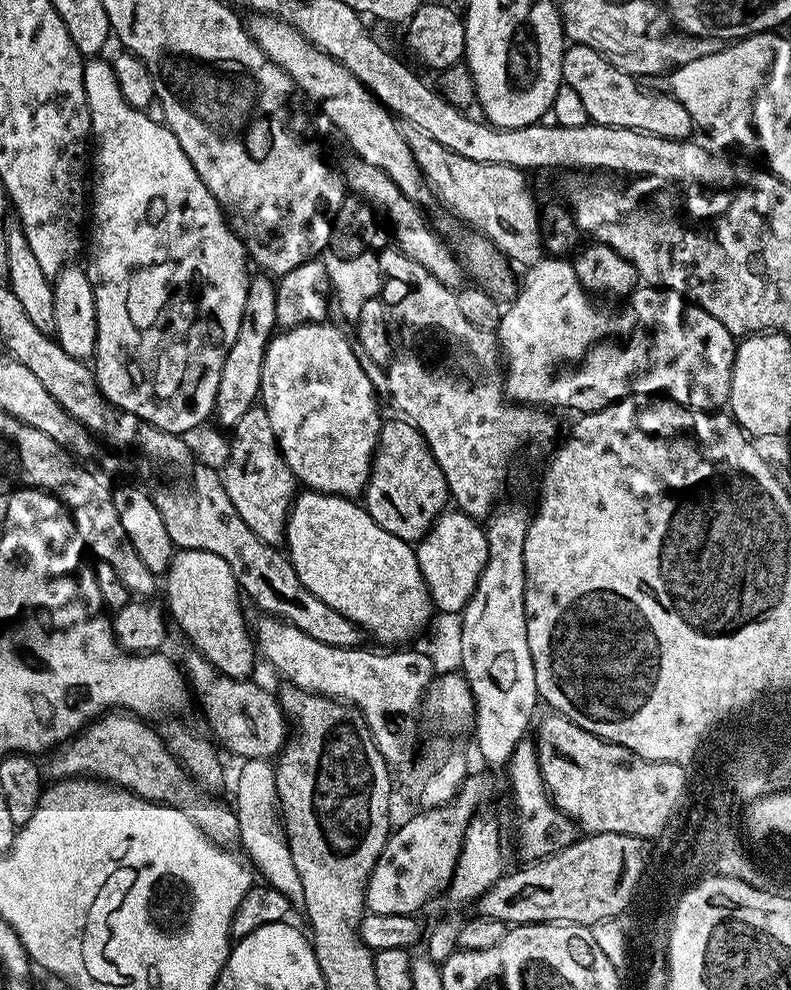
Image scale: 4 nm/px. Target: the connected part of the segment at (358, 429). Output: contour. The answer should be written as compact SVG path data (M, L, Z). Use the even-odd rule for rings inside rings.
M332 322L303 324L277 331L266 346L266 358L262 361L259 403L270 418L270 427L274 430L276 445L286 458L286 466L290 466L305 489L356 498L363 493L372 473L372 458L376 455L382 415L376 405L375 388L359 366L352 343Z

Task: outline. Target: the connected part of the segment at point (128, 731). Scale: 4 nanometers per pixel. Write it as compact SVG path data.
M113 710L96 717L71 740L59 745L47 757L46 776L49 781L91 778L117 788L125 788L144 800L154 804L169 804L182 810L210 842L221 846L237 843L240 831L235 807L215 800L215 795L201 789L200 785L181 768L180 763L170 754L161 733L151 728L147 719L134 716L131 712Z

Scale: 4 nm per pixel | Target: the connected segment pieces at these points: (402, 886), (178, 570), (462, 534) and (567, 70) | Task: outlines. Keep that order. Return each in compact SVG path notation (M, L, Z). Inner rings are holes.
M476 774L469 775L460 793L440 808L430 808L417 811L417 816L412 816L400 829L389 835L386 846L374 866L368 879L368 888L364 892L364 902L369 913L377 912L380 915L413 915L419 913L419 908L435 894L436 891L447 889L456 863L460 858L460 845L464 842L464 835L472 817L477 815L480 799L484 796L484 788Z
M179 549L163 577L162 592L163 588L168 599L167 615L174 624L176 619L177 626L192 643L189 645L201 652L216 671L235 680L249 679L256 660L258 664L258 649L249 625L248 628L244 625L244 612L240 609L242 593L226 561L206 550Z
M446 510L436 519L423 540L415 545L415 549L418 570L422 570L435 611L463 613L478 586L478 578L482 578L488 557L481 521L459 510Z
M569 43L565 47L562 58L562 74L564 75L563 83L568 84L570 90L578 93L578 98L582 98L582 102L586 106L586 114L593 124L622 126L626 130L658 134L662 138L670 138L671 140L687 140L693 135L694 125L690 114L686 114L686 106L682 106L682 102L678 102L670 94L665 94L663 91L661 91L662 93L644 93L636 85L639 84L637 77L628 76L622 70L618 70L605 56L598 54L598 50L590 50L590 46Z

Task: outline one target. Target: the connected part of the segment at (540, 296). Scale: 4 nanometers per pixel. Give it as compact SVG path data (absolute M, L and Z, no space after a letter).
M542 258L525 272L528 273L519 281L516 295L503 309L498 329L498 351L502 357L502 392L509 401L529 406L543 406L548 410L573 408L576 414L597 412L606 406L615 404L618 400L624 400L627 396L655 397L657 394L672 400L675 404L682 404L685 408L720 410L727 405L730 394L730 374L734 366L738 340L730 330L726 330L726 326L722 326L722 322L718 322L718 318L714 318L706 310L689 302L678 292L669 292L666 288L640 286L633 291L630 299L625 303L629 304L621 312L607 312L606 309L599 308L592 301L595 299L588 289L582 286L582 282L578 282L575 263L568 258Z

